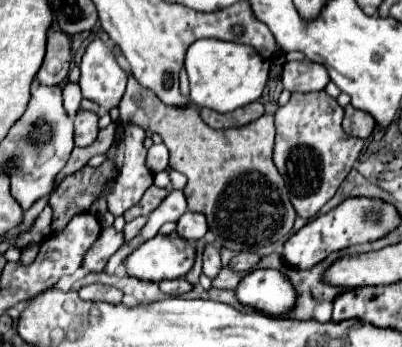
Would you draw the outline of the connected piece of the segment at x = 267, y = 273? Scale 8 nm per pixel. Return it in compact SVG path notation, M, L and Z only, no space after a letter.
M254 269L238 283L236 299L244 307L280 317L294 307L296 291L280 271Z

